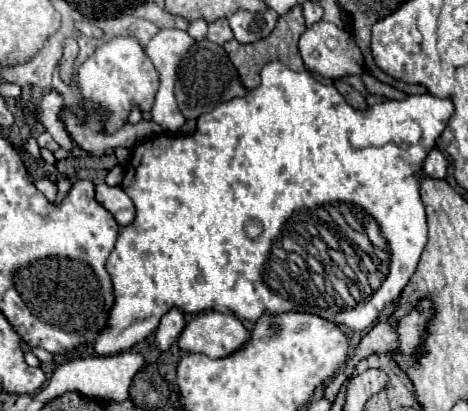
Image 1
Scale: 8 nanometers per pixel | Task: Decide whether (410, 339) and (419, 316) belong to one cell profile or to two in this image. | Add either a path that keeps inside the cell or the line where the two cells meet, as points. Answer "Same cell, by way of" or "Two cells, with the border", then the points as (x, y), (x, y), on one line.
Same cell, by way of (410, 326)

